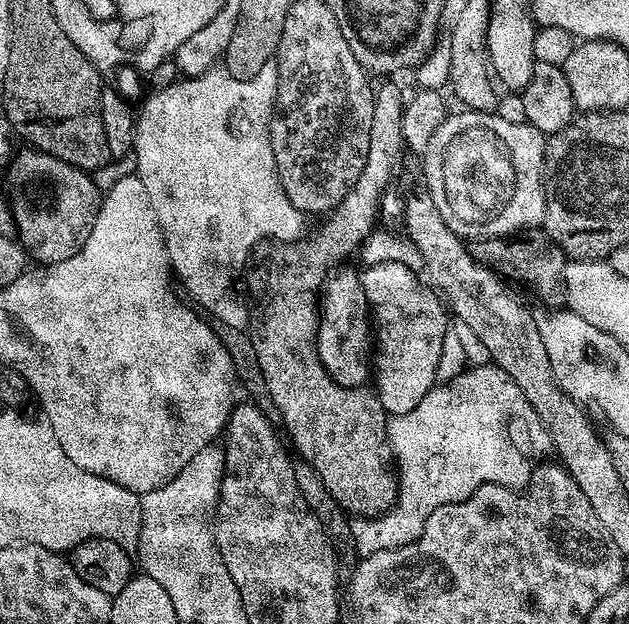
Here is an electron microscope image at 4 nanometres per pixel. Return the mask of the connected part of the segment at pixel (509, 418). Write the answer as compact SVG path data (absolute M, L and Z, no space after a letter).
M486 363L476 368L468 367L457 374L457 378L442 381L431 388L429 394L425 394L425 398L421 398L421 402L409 410L409 414L388 419L387 447L397 469L399 498L395 507L382 516L352 519L351 529L360 557L413 542L423 533L425 522L429 522L429 514L433 514L437 506L461 502L481 486L500 484L516 490L526 489L531 475L544 459L543 452L552 451L550 434L541 418L537 418L537 410L533 410L529 398L525 398L521 392L521 386L517 386L517 382L513 382L513 378L509 378L509 374L505 374L505 370L495 363Z

